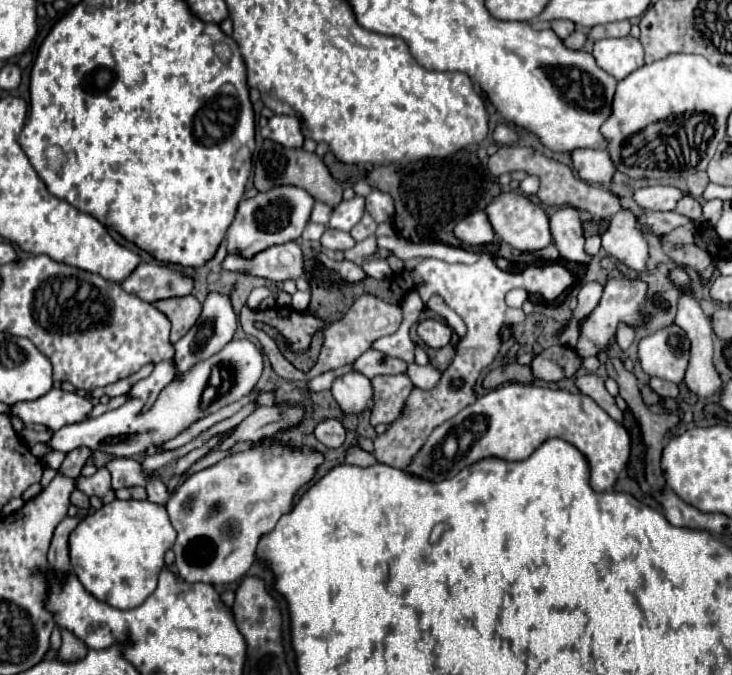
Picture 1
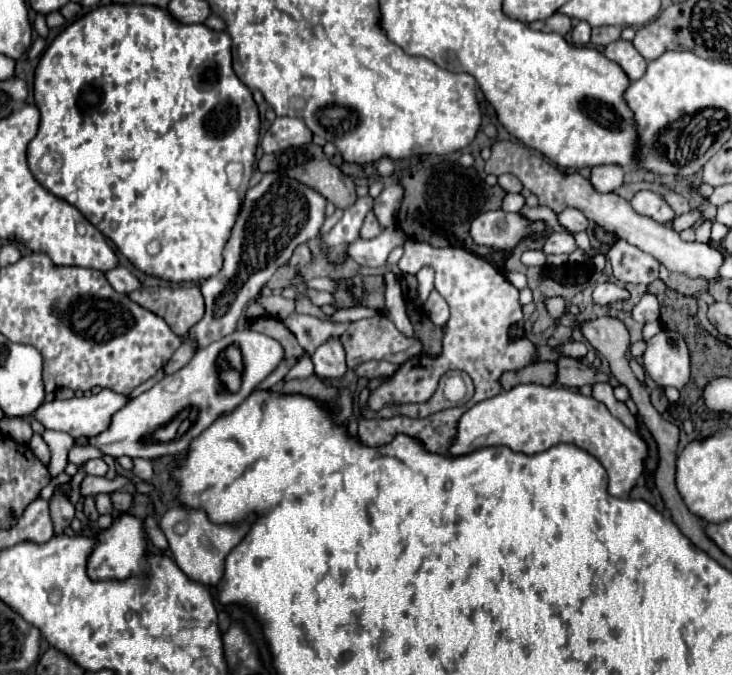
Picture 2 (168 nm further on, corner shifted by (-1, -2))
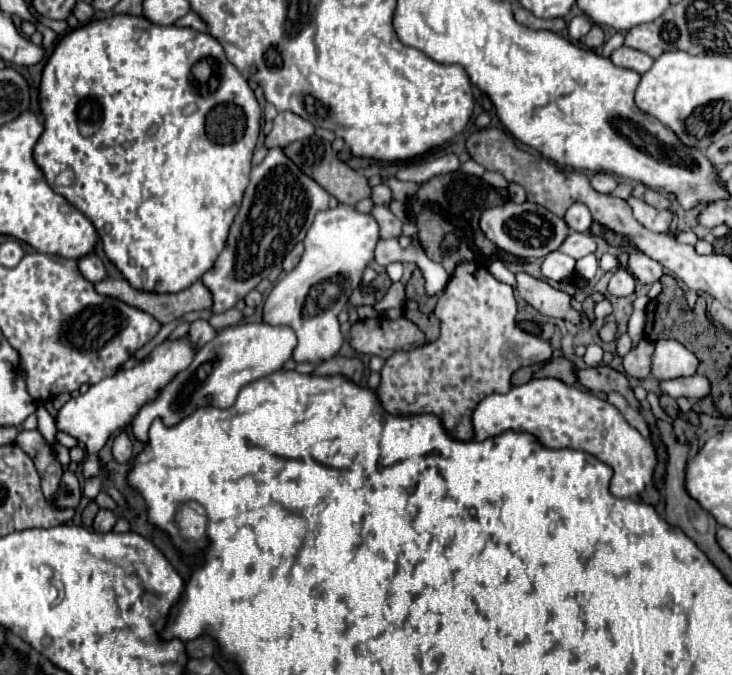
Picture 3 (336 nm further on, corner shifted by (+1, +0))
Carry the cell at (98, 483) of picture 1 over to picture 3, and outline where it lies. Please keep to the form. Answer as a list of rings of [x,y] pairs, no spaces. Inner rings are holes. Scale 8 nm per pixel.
[[[101,509],[101,511],[97,513],[95,521],[93,521],[93,531],[97,531],[97,533],[107,533],[107,531],[113,529],[115,521],[117,521],[117,519],[115,519],[115,515],[113,515],[111,511]]]

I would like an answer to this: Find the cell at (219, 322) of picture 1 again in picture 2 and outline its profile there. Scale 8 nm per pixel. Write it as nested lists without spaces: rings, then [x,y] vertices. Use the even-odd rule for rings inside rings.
[[[265,173],[261,183],[247,191],[233,233],[223,249],[223,269],[201,285],[205,315],[183,339],[191,339],[197,349],[203,349],[213,341],[231,335],[249,301],[259,297],[263,285],[281,265],[289,263],[295,247],[319,235],[325,219],[325,205],[327,201],[311,187],[285,175]]]

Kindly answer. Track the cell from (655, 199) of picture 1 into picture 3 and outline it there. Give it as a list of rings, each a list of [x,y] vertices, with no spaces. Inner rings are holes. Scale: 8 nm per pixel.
[[[629,197],[627,199],[635,219],[649,231],[655,231],[655,233],[667,233],[669,231],[669,225],[673,221],[673,213],[663,209],[655,209],[651,205],[647,205],[643,199],[635,199],[635,197]]]

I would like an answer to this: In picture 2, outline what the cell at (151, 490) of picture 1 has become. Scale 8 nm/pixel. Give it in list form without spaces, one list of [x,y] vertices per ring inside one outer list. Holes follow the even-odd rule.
[[[133,459],[133,461],[135,461],[133,473],[135,473],[141,481],[149,483],[149,481],[151,481],[151,477],[153,477],[153,467],[151,467],[151,461],[147,461],[147,459]]]

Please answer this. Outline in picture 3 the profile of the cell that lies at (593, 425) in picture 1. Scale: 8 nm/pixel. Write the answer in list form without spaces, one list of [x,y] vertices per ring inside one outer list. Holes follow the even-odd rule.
[[[533,379],[525,385],[513,387],[507,395],[495,393],[485,397],[473,413],[473,427],[477,441],[491,439],[503,431],[525,431],[551,449],[569,447],[591,453],[613,467],[615,475],[611,481],[611,493],[615,497],[639,495],[647,481],[653,479],[653,469],[657,465],[653,445],[623,419],[617,407],[589,391],[569,387],[557,379]]]

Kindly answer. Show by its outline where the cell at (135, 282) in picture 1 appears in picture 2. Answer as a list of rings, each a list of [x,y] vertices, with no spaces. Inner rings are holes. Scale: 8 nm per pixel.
[[[115,267],[115,269],[107,271],[105,277],[107,277],[107,281],[111,283],[111,287],[115,291],[125,293],[125,295],[129,295],[131,291],[141,287],[141,281],[137,277],[133,277],[133,273],[129,269],[125,269],[125,267]]]

